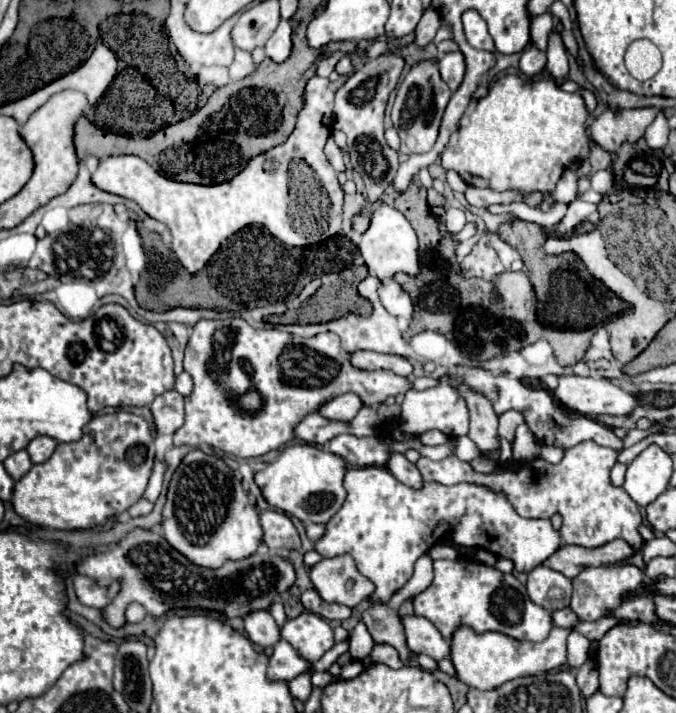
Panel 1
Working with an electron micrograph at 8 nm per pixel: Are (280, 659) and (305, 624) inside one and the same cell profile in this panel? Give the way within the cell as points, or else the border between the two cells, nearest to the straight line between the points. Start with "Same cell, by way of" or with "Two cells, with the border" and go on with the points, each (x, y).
Two cells, with the border (281, 639), (291, 644), (299, 653), (299, 656), (302, 656), (310, 663)

